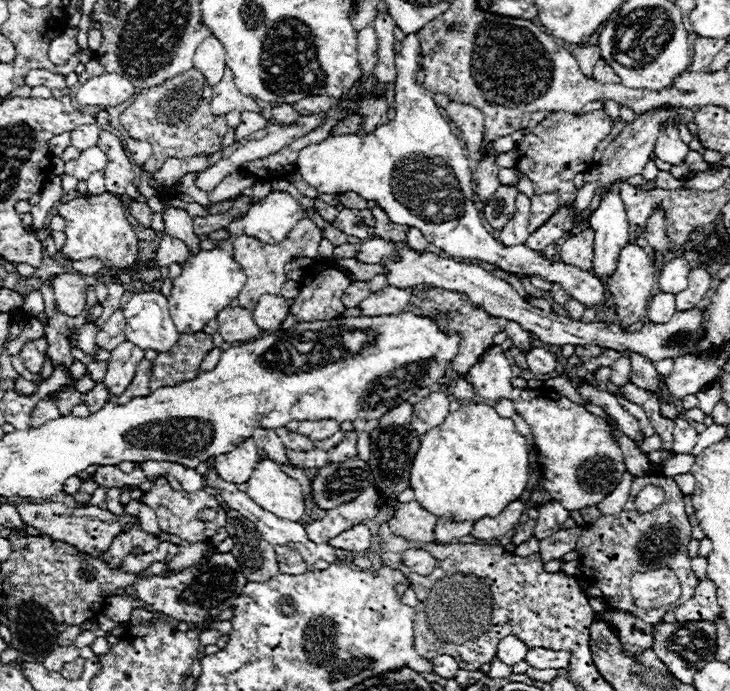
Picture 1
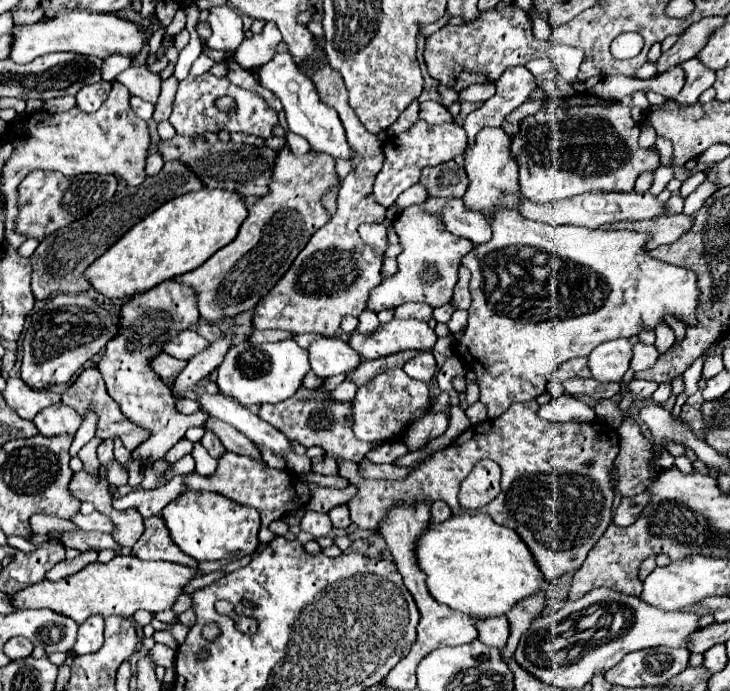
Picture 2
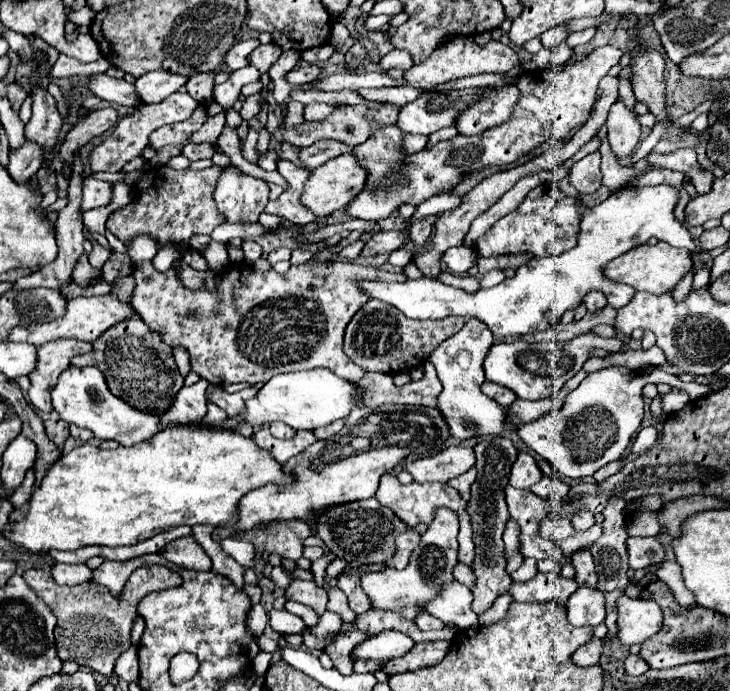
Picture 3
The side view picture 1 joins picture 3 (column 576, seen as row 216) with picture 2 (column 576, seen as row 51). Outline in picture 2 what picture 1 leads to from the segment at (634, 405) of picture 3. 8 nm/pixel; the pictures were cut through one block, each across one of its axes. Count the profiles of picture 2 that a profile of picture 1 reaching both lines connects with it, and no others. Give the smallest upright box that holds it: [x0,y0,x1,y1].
[538,396,596,422]

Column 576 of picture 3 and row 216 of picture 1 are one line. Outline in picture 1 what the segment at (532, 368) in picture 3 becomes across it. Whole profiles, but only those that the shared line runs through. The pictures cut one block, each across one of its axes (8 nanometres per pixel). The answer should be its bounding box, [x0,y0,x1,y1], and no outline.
[330,210,374,238]

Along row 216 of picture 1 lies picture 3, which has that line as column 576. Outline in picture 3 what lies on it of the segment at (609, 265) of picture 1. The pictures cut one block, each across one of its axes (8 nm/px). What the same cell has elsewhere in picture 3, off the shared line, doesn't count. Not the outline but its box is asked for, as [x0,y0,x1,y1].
[566,588,604,626]

